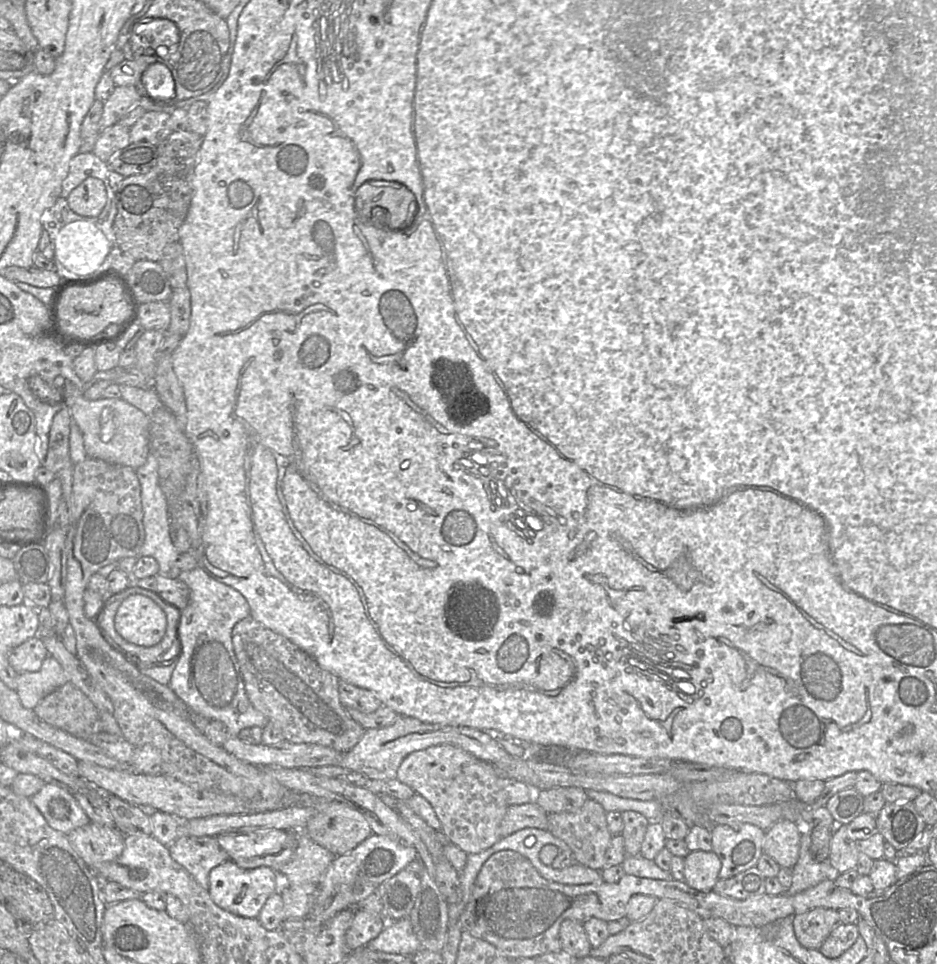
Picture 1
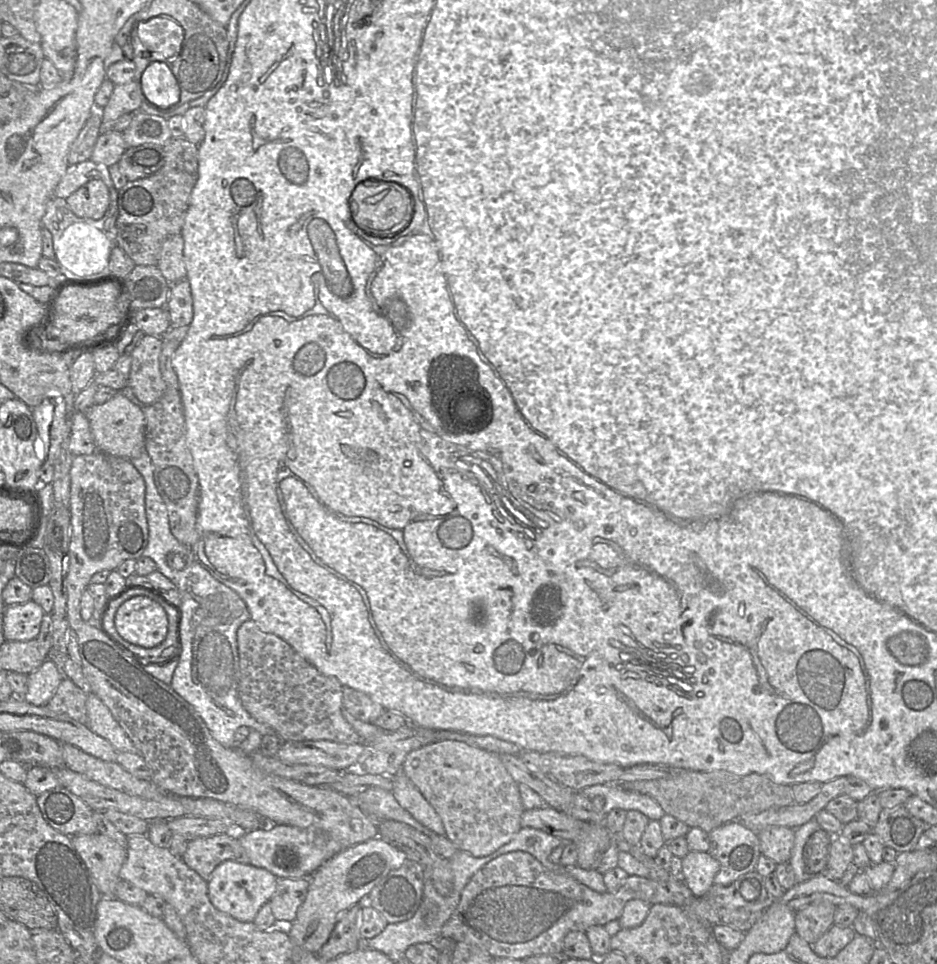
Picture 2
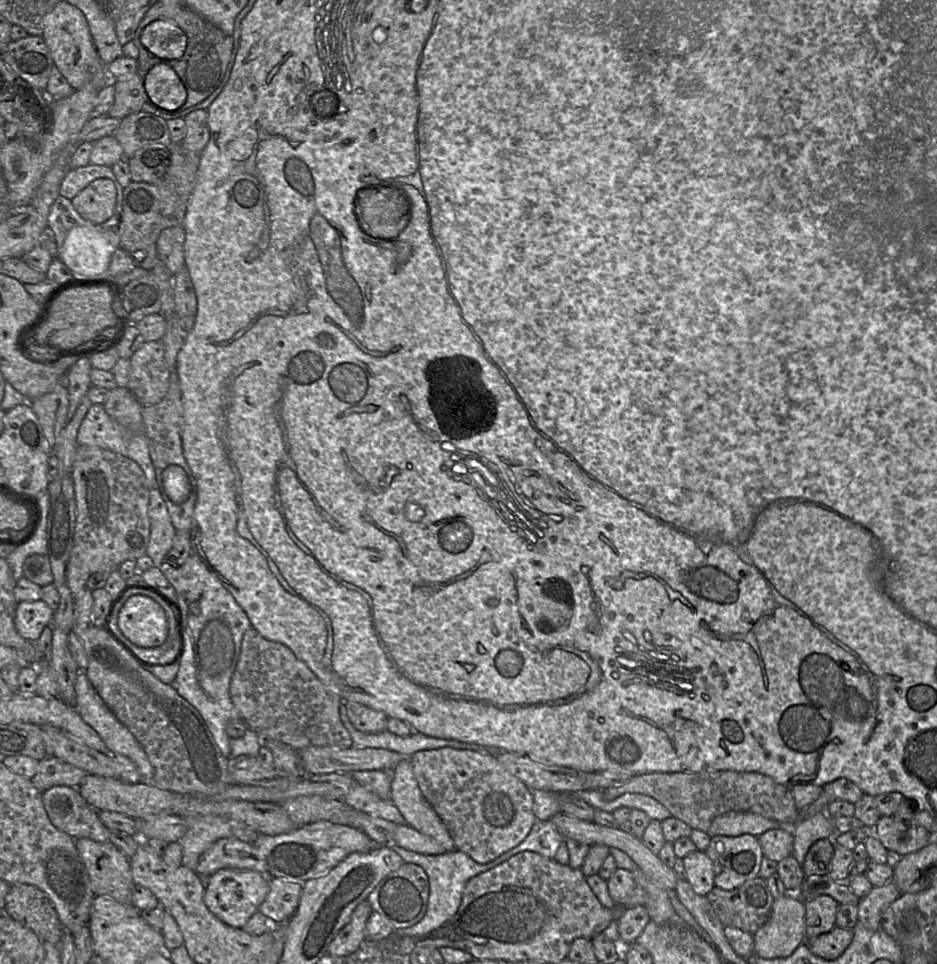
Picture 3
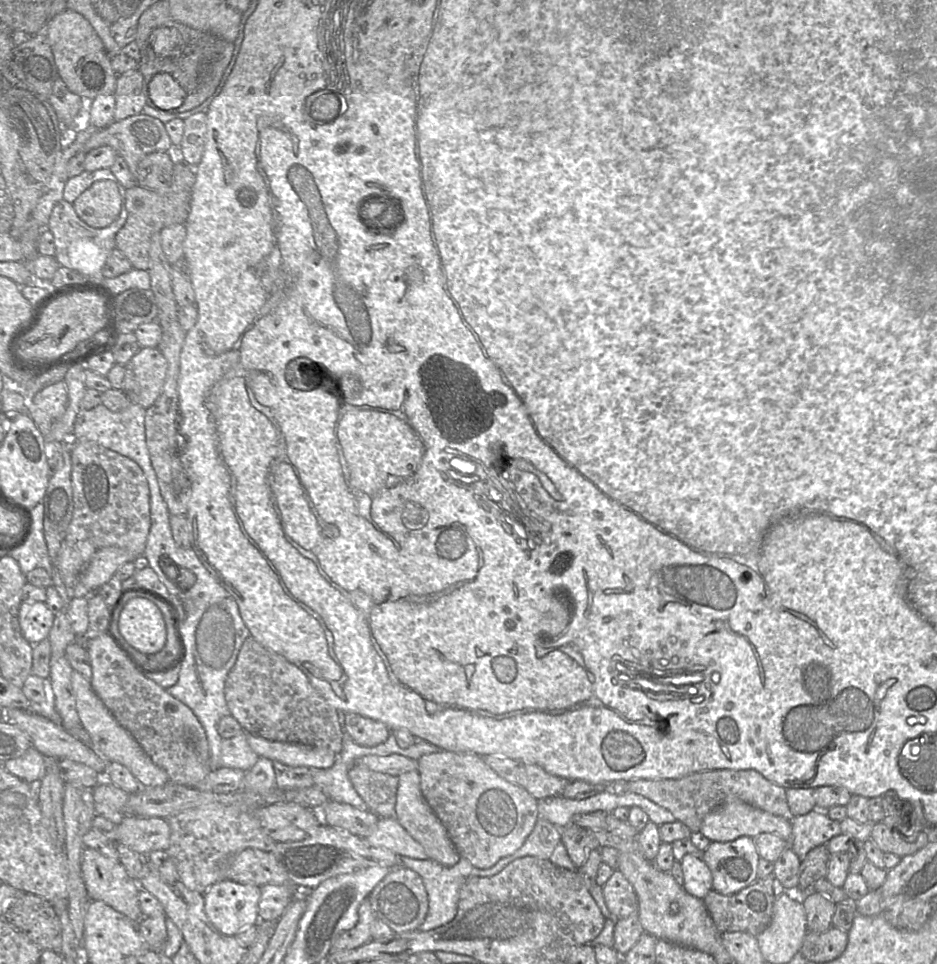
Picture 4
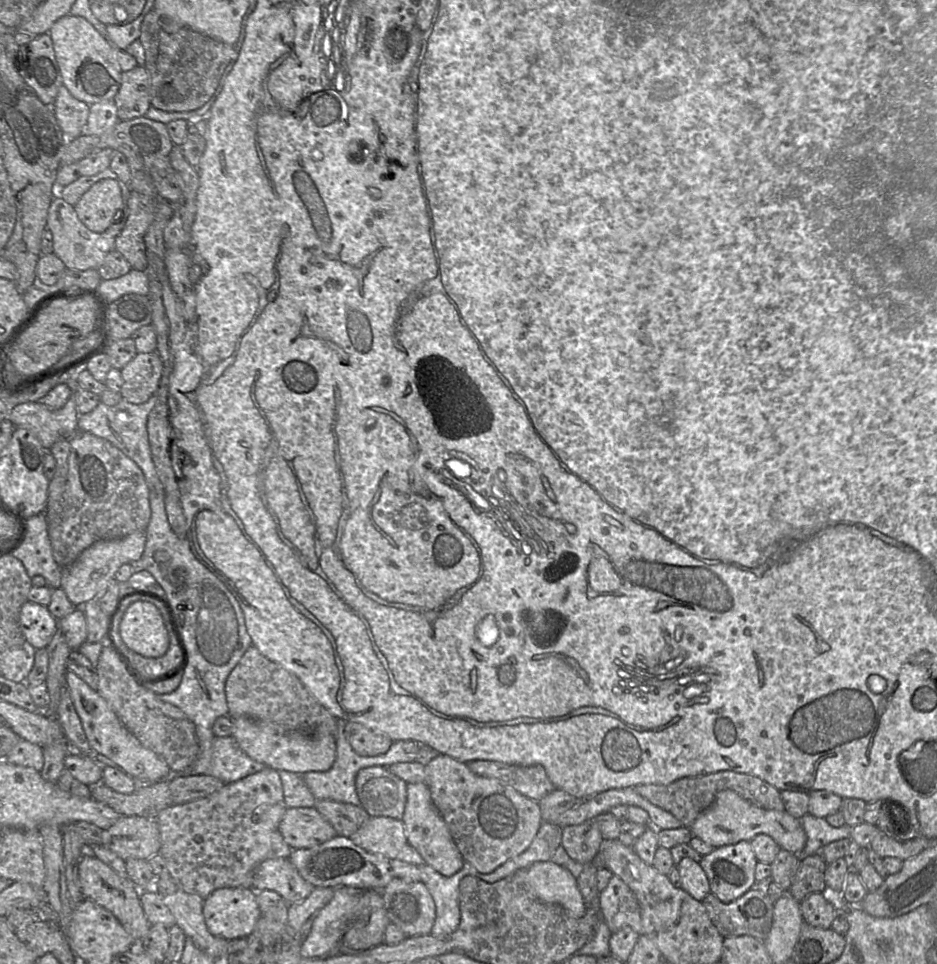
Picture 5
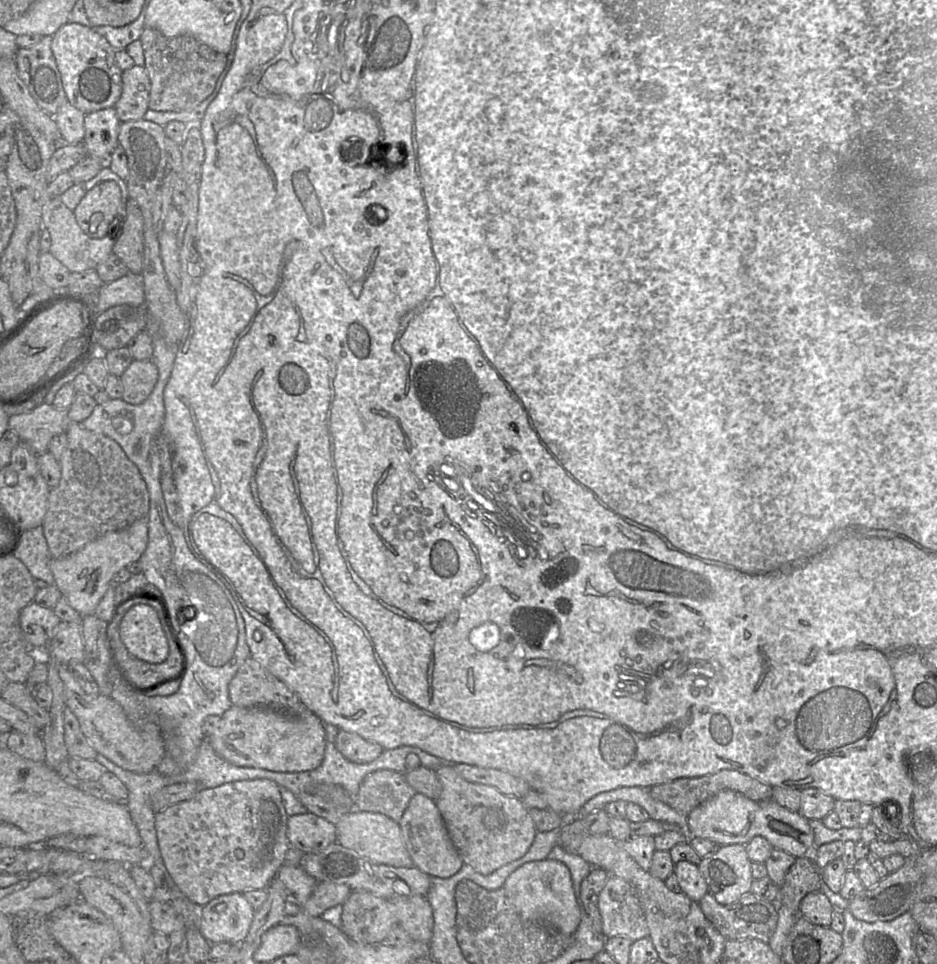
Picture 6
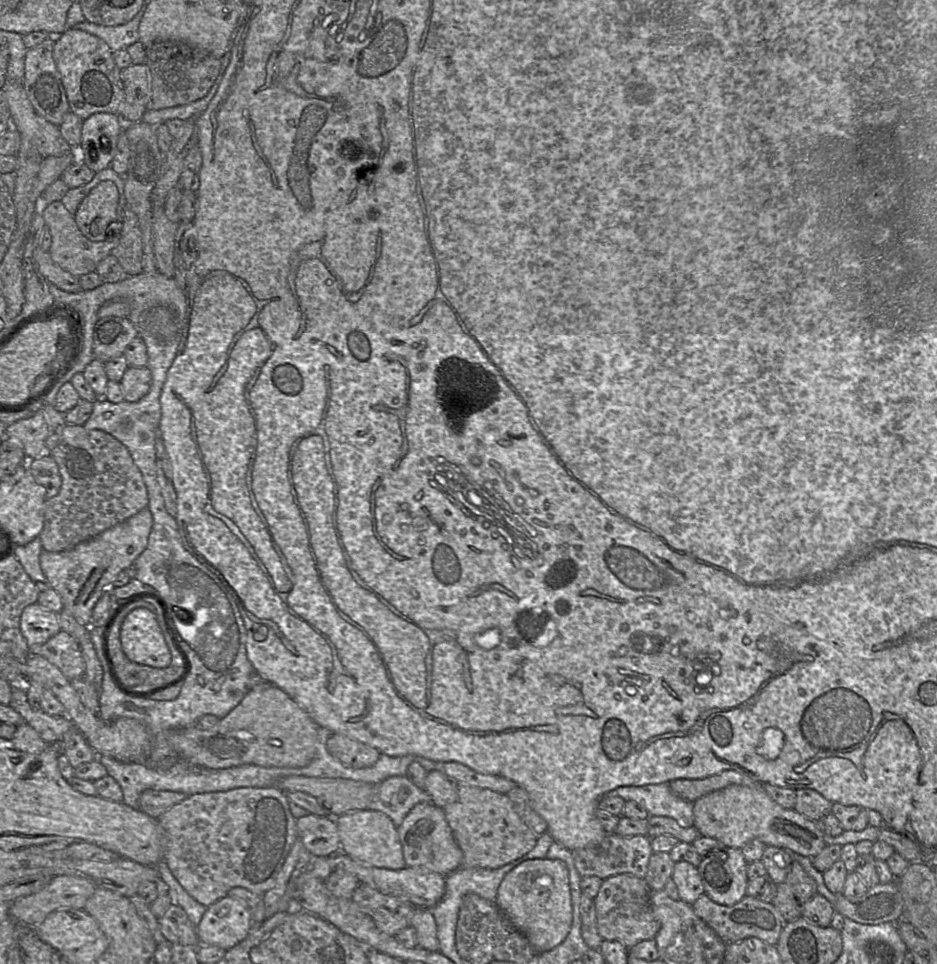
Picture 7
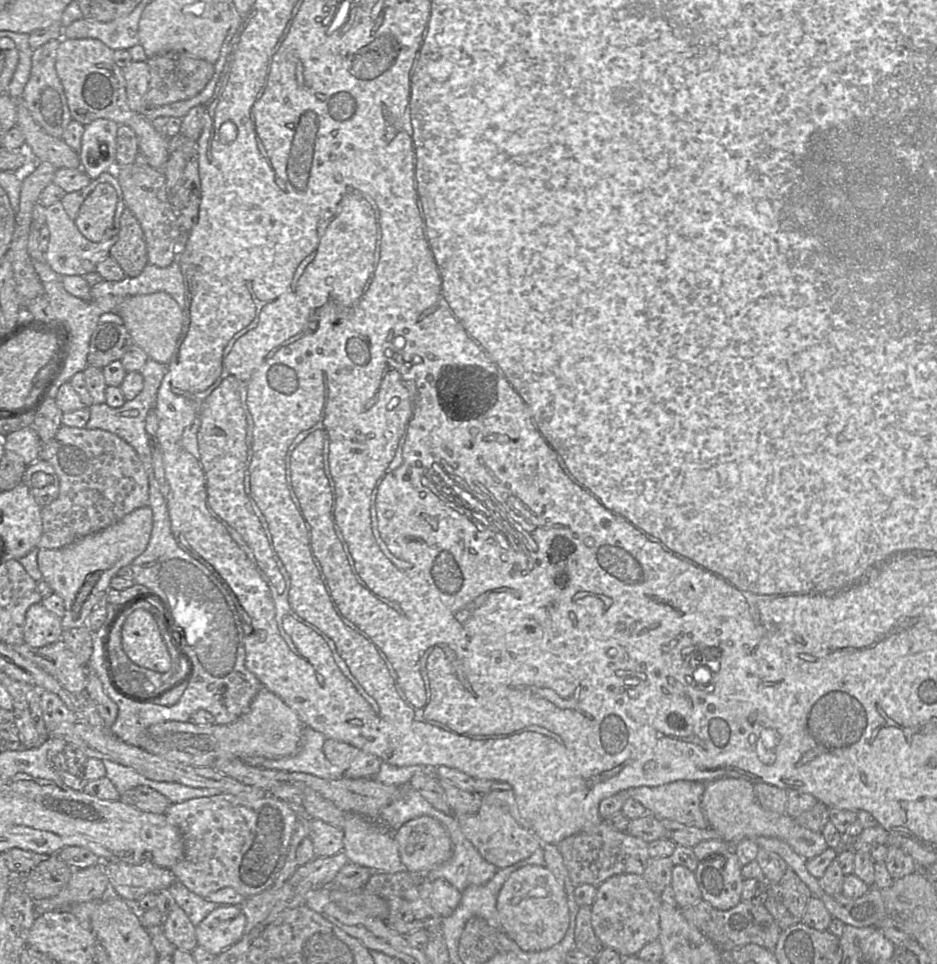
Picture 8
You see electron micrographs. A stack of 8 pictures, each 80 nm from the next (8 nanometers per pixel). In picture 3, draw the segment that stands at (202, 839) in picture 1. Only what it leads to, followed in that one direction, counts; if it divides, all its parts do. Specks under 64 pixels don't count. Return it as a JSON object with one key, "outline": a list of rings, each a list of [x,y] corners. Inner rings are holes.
{"outline":[[[236,837],[215,841],[199,858],[195,872],[208,879],[222,868],[254,870],[269,876],[268,863],[255,847]]]}

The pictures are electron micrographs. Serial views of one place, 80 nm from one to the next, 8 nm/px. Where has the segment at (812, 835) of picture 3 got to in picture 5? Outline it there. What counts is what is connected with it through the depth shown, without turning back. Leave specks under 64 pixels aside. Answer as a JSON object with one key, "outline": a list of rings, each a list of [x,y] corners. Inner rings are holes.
{"outline":[[[806,814],[799,820],[807,836],[801,856],[819,853],[825,845],[833,841],[843,838],[851,839],[851,827],[846,824],[841,827],[834,827],[825,818],[819,818],[811,814]]]}

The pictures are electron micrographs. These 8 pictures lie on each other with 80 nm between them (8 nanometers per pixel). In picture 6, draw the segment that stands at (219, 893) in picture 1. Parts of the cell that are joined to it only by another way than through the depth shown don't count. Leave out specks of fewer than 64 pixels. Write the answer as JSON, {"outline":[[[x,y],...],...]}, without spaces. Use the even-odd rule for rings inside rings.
{"outline":[[[243,893],[220,895],[199,908],[199,931],[211,944],[241,943],[249,933],[254,914]]]}

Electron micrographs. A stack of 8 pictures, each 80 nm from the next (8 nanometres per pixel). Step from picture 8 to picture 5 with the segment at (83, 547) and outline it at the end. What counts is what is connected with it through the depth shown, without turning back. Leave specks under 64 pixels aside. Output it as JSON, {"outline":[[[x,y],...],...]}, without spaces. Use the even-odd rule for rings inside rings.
{"outline":[[[136,531],[119,539],[96,541],[86,548],[72,564],[62,568],[60,588],[73,605],[83,607],[85,603],[96,600],[107,589],[120,566],[142,558],[145,544],[145,531]]]}

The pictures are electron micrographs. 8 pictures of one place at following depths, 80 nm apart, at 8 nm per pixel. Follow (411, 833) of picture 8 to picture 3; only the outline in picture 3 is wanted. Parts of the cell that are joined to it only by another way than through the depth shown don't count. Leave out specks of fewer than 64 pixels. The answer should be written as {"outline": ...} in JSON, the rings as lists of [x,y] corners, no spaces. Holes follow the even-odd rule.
{"outline":[[[409,758],[391,772],[391,801],[409,826],[435,839],[446,852],[456,850],[445,824],[422,794]]]}

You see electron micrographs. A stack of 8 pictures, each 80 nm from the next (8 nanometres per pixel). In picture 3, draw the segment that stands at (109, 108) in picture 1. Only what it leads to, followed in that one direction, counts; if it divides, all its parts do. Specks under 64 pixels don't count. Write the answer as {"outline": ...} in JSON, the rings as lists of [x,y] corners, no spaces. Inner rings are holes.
{"outline":[[[136,73],[124,79],[112,80],[114,86],[114,103],[107,116],[124,119],[142,111],[147,100],[143,79]]]}

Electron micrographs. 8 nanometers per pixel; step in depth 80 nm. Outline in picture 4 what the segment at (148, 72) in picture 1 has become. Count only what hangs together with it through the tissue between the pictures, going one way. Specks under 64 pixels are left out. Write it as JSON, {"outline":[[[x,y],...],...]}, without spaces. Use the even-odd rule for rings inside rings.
{"outline":[[[167,73],[154,75],[149,81],[147,89],[148,98],[162,111],[176,110],[186,98],[183,88]]]}

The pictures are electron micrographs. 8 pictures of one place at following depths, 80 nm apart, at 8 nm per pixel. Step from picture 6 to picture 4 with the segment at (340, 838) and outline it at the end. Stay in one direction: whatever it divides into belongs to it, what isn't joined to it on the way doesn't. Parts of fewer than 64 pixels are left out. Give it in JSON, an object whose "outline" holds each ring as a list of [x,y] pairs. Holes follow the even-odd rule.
{"outline":[[[395,817],[379,818],[376,828],[365,839],[371,846],[387,848],[400,857],[428,859],[422,845],[410,836]]]}

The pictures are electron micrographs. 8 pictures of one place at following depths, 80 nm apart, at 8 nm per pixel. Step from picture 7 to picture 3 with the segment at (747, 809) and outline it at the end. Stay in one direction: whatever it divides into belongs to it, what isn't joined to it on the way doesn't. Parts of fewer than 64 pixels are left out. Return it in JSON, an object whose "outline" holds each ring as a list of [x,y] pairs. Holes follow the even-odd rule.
{"outline":[[[731,811],[716,817],[706,833],[710,837],[717,835],[739,836],[742,834],[758,837],[780,825],[779,822],[756,813]]]}

